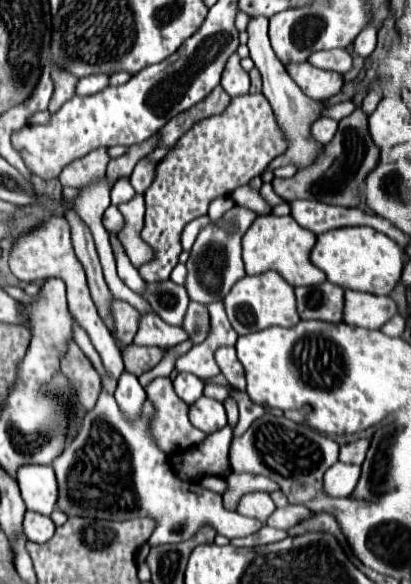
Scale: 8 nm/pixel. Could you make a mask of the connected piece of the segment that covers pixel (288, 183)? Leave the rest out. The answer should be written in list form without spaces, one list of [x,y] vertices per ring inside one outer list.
[[[358,107],[352,115],[340,121],[340,127],[334,135],[334,139],[324,145],[322,155],[312,163],[310,167],[298,171],[290,179],[278,179],[274,177],[272,187],[278,197],[284,201],[296,201],[296,199],[316,199],[320,203],[328,205],[340,205],[340,207],[358,207],[360,203],[360,187],[366,179],[366,175],[380,163],[380,151],[370,141],[368,133],[368,117]]]

